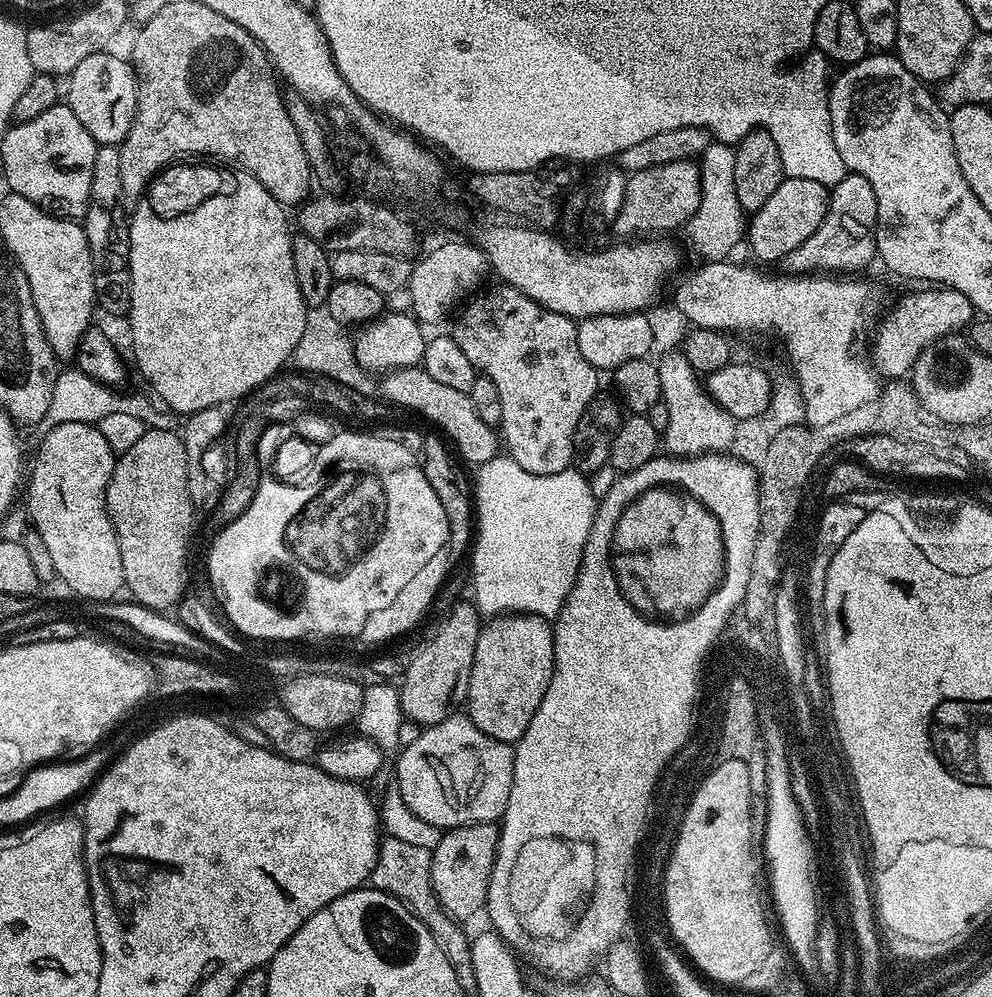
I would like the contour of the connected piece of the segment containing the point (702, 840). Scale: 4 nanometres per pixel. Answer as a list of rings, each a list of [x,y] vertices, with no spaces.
[[[721,759],[696,785],[684,809],[662,883],[663,914],[672,915],[676,943],[705,977],[737,980],[736,972],[752,972],[752,964],[758,964],[758,952],[768,940],[768,935],[760,932],[758,901],[752,900],[752,874],[758,868],[752,857],[750,770],[746,761]]]

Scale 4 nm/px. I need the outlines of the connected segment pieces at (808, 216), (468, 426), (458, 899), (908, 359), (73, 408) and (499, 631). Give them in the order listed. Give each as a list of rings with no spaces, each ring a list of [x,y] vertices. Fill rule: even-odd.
[[[785,178],[778,190],[770,194],[762,210],[751,213],[747,221],[746,244],[760,260],[783,261],[790,250],[798,250],[818,226],[822,226],[822,218],[828,209],[829,189],[822,182],[810,182],[810,178]]]
[[[423,366],[393,368],[381,380],[384,381],[380,384],[381,394],[379,393],[379,395],[389,405],[395,406],[397,409],[399,409],[398,407],[409,408],[410,411],[417,412],[420,416],[425,416],[430,423],[437,424],[441,428],[439,431],[447,437],[458,456],[458,451],[460,451],[461,457],[459,456],[459,459],[465,465],[473,464],[473,466],[479,466],[485,464],[495,458],[501,451],[502,440],[498,435],[497,429],[493,425],[491,428],[480,417],[483,416],[481,409],[474,406],[474,402],[469,398],[468,394],[462,390],[453,390],[451,386],[446,386],[443,382],[430,378],[430,374]]]
[[[467,824],[461,828],[449,828],[444,836],[432,848],[432,885],[438,902],[446,909],[449,916],[457,922],[465,922],[471,916],[481,915],[488,903],[488,883],[494,866],[494,858],[498,850],[499,827],[491,824]]]
[[[921,288],[924,288],[921,292],[912,292],[897,302],[896,309],[885,318],[884,325],[876,336],[876,345],[873,346],[872,352],[870,351],[870,359],[881,377],[907,377],[925,348],[931,348],[943,336],[967,329],[974,319],[970,298],[966,298],[966,294],[962,294],[957,288]]]
[[[77,368],[59,371],[56,375],[50,405],[44,415],[43,425],[52,427],[62,422],[88,422],[98,424],[108,414],[128,413],[138,418],[147,429],[158,429],[175,432],[179,429],[179,417],[172,411],[162,408],[158,410],[155,404],[142,392],[130,392],[127,396],[107,384],[97,382]]]
[[[505,614],[489,619],[481,627],[478,646],[474,646],[474,666],[470,670],[466,715],[472,719],[474,726],[478,726],[478,730],[482,730],[482,734],[510,745],[515,745],[522,734],[526,734],[526,726],[530,726],[530,718],[534,718],[552,677],[553,631],[553,625],[545,617],[527,614]]]

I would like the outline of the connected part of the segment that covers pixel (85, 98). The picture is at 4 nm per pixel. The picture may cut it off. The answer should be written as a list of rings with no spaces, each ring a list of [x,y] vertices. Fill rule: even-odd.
[[[112,50],[90,54],[90,58],[78,62],[71,76],[67,77],[66,103],[70,110],[74,110],[78,122],[86,126],[97,145],[119,146],[124,143],[136,113],[136,72],[125,57],[123,60],[115,56]]]

